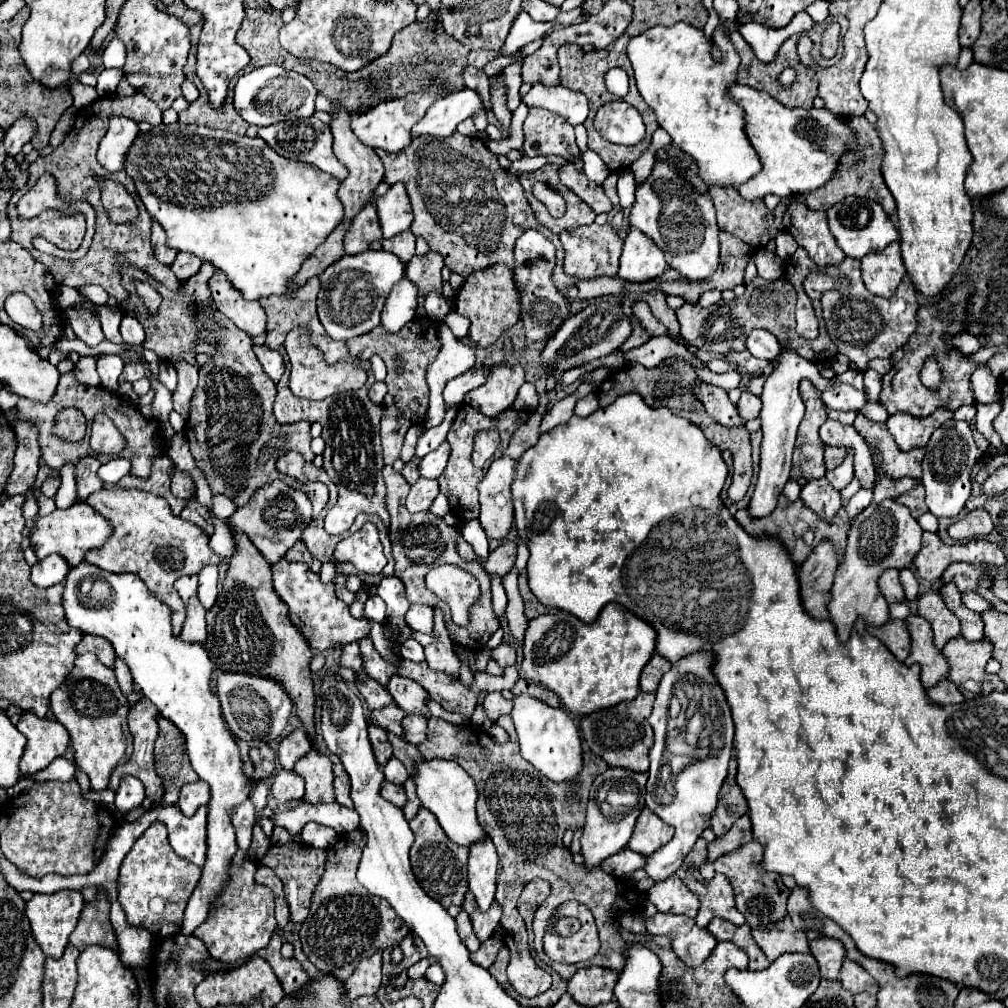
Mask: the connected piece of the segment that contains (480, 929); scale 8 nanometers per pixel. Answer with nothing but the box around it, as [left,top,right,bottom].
[463,891,503,941]

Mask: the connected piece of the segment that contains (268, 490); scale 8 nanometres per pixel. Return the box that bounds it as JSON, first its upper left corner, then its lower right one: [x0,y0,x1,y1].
[227,479,311,563]

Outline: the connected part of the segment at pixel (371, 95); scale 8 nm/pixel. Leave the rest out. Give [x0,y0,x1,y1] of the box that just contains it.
[317,15,469,113]

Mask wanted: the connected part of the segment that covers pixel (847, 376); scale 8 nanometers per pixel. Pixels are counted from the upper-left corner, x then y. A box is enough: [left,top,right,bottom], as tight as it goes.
[749,349,865,517]

